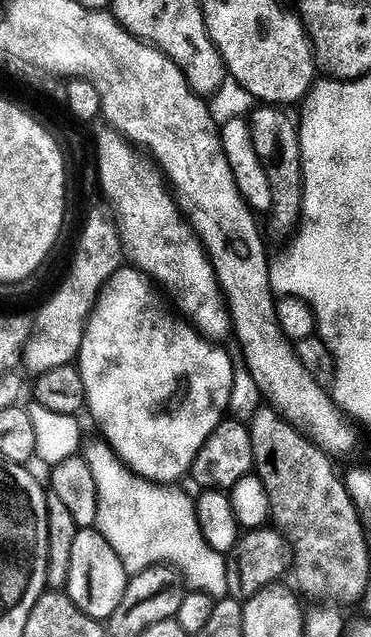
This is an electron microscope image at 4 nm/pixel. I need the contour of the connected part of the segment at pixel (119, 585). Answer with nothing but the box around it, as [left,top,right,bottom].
[67,528,131,620]

